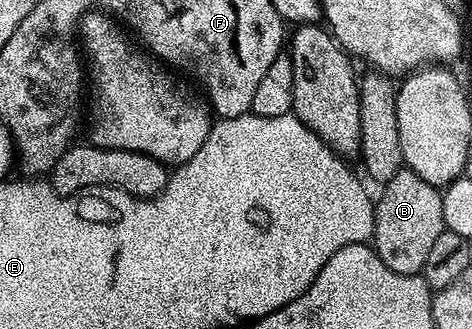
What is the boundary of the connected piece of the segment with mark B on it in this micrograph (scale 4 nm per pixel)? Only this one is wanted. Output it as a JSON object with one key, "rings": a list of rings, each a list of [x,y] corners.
{"rings":[[[402,168],[388,182],[383,183],[380,194],[380,202],[375,203],[376,231],[370,239],[376,255],[390,268],[399,274],[420,274],[426,264],[426,256],[430,256],[430,248],[434,248],[438,236],[445,232],[444,217],[442,216],[441,191],[431,186],[422,176],[418,176],[413,170]]]}

